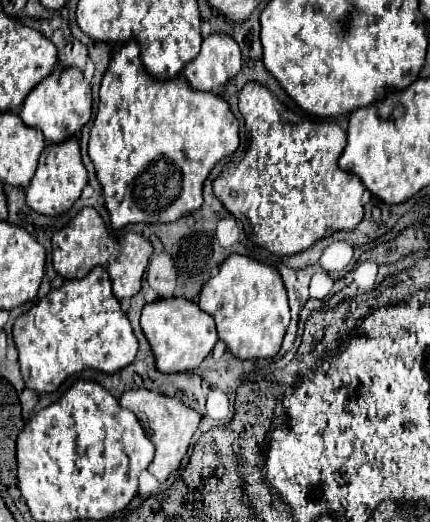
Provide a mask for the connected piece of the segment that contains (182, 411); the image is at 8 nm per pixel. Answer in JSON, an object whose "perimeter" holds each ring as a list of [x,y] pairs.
{"perimeter":[[[131,389],[131,391],[125,391],[119,401],[121,401],[121,407],[133,411],[137,415],[137,419],[143,423],[143,427],[147,431],[147,437],[155,445],[155,459],[149,465],[149,473],[155,475],[155,479],[159,483],[165,483],[167,477],[173,471],[179,469],[183,457],[187,455],[191,437],[195,435],[197,425],[199,425],[199,419],[201,419],[199,413],[193,411],[191,407],[183,405],[179,399],[173,399],[173,397],[155,393],[155,391],[147,391],[147,389]]]}

